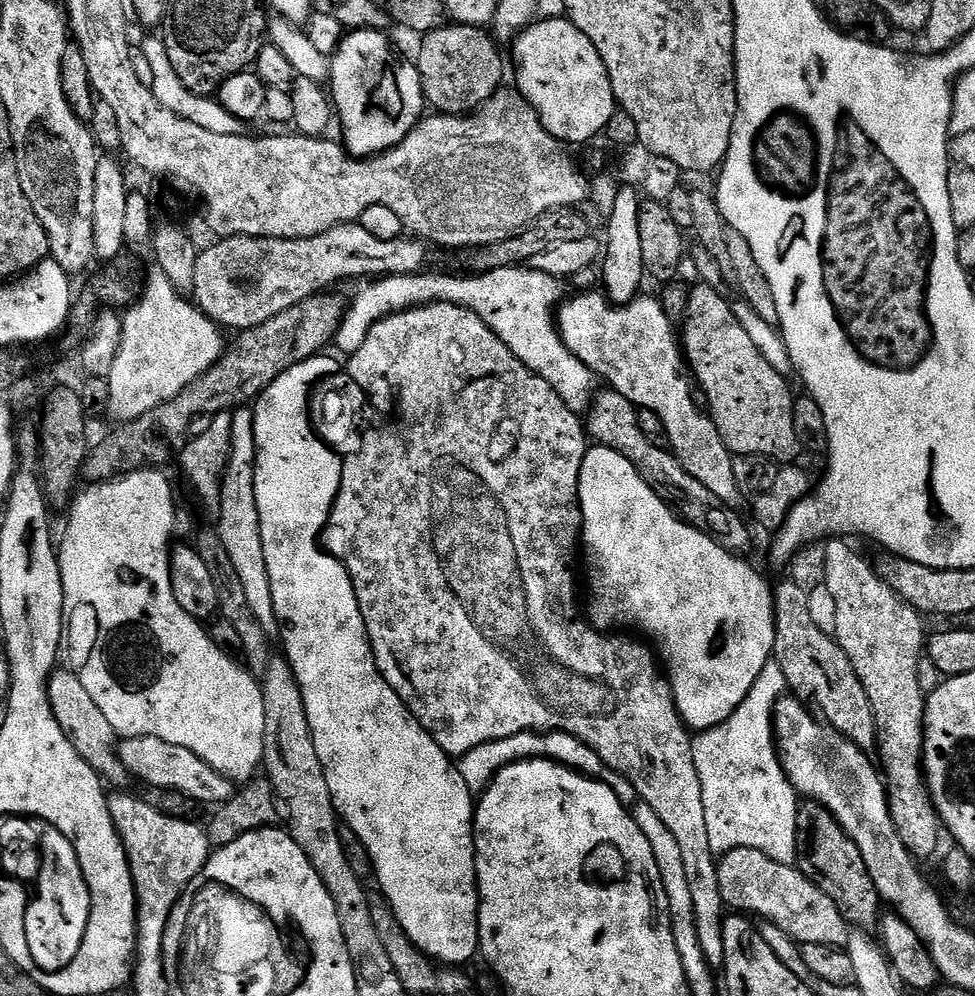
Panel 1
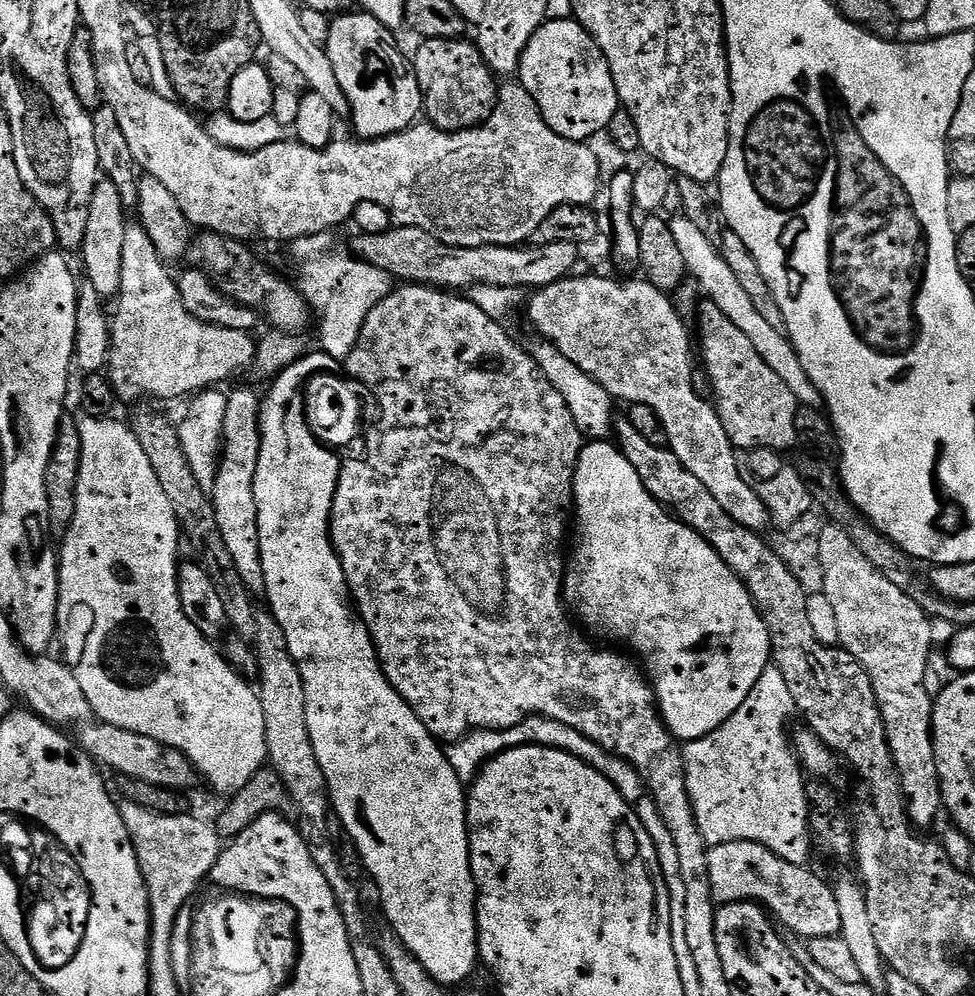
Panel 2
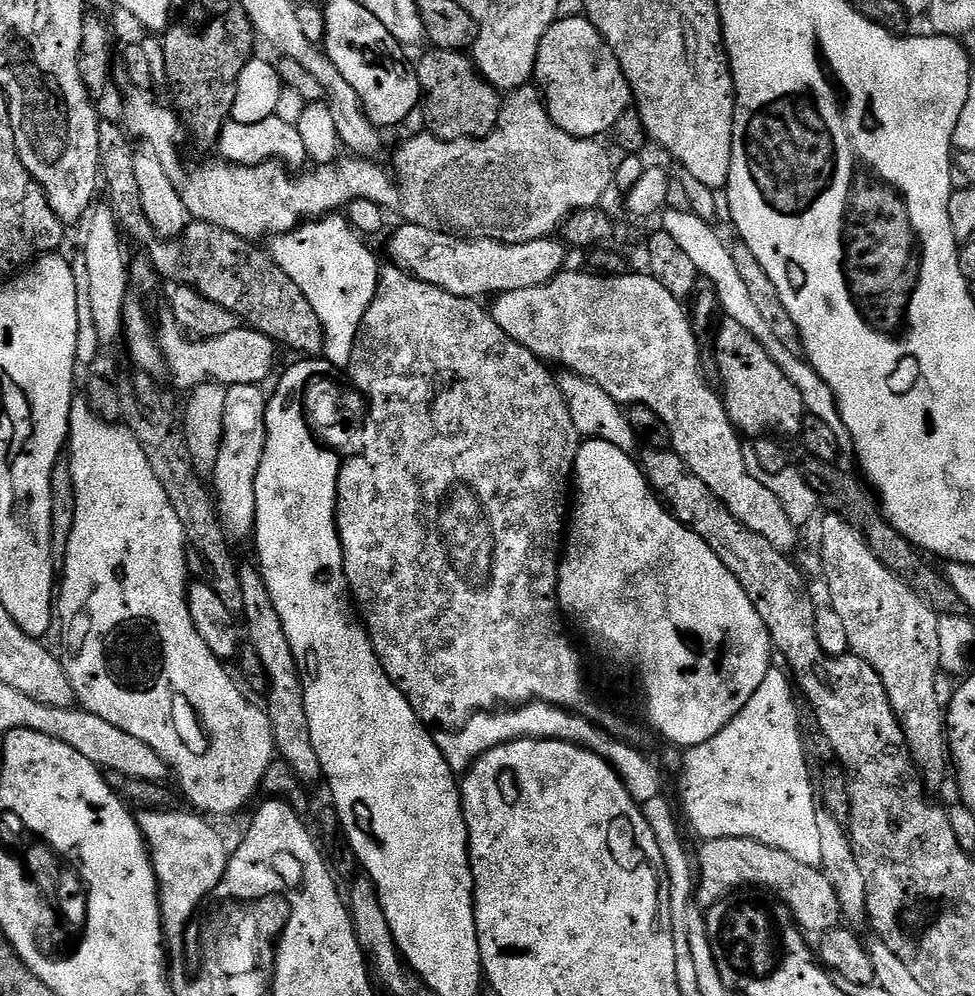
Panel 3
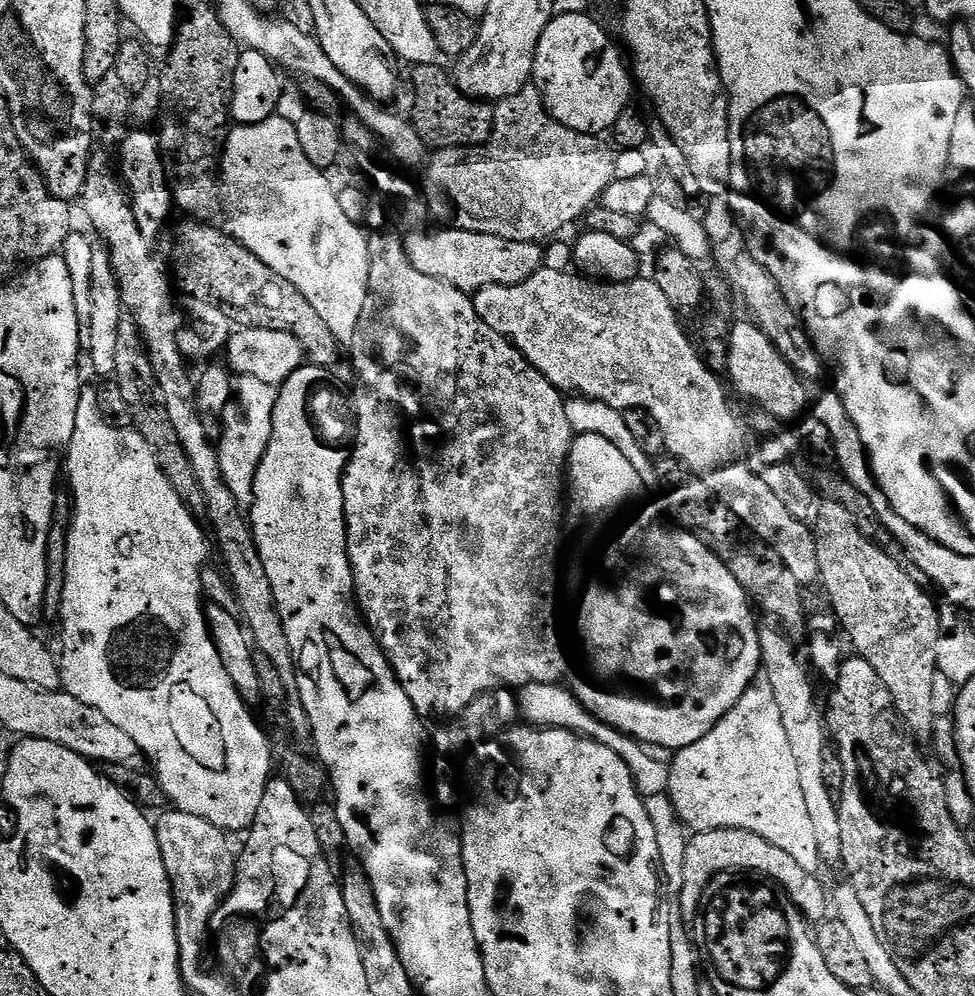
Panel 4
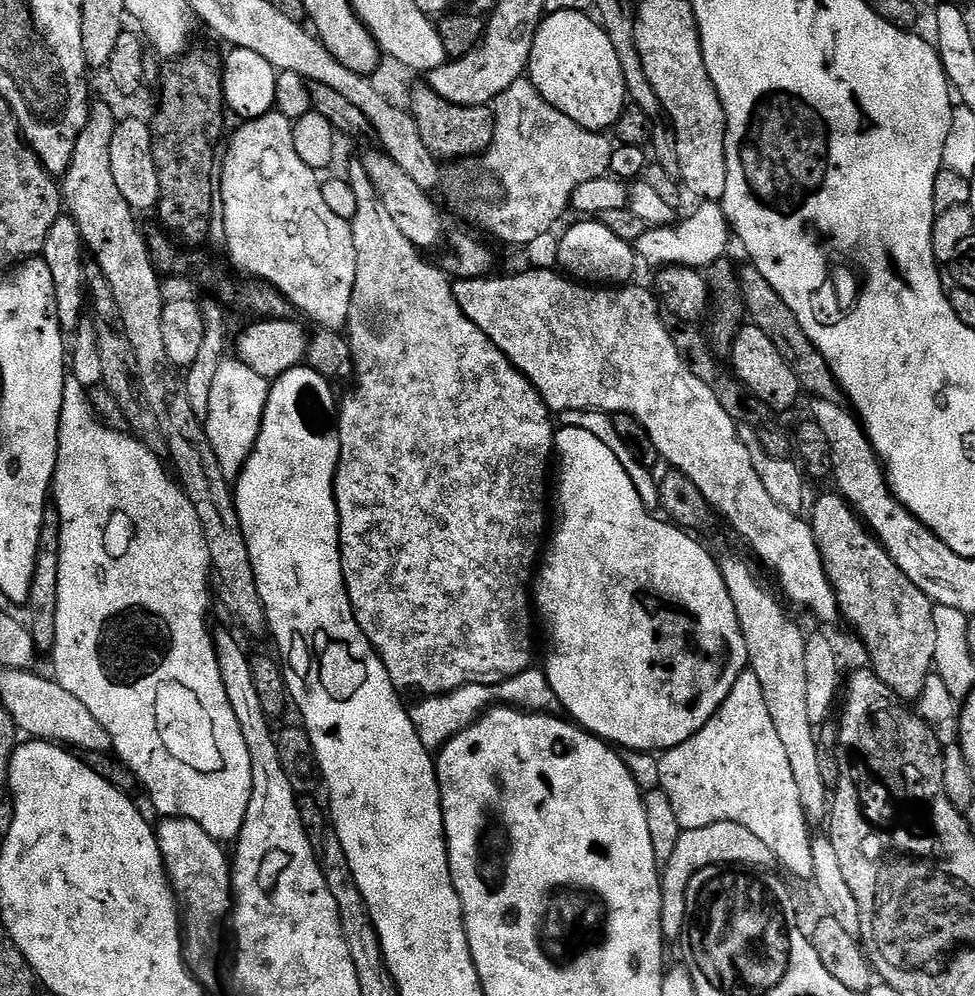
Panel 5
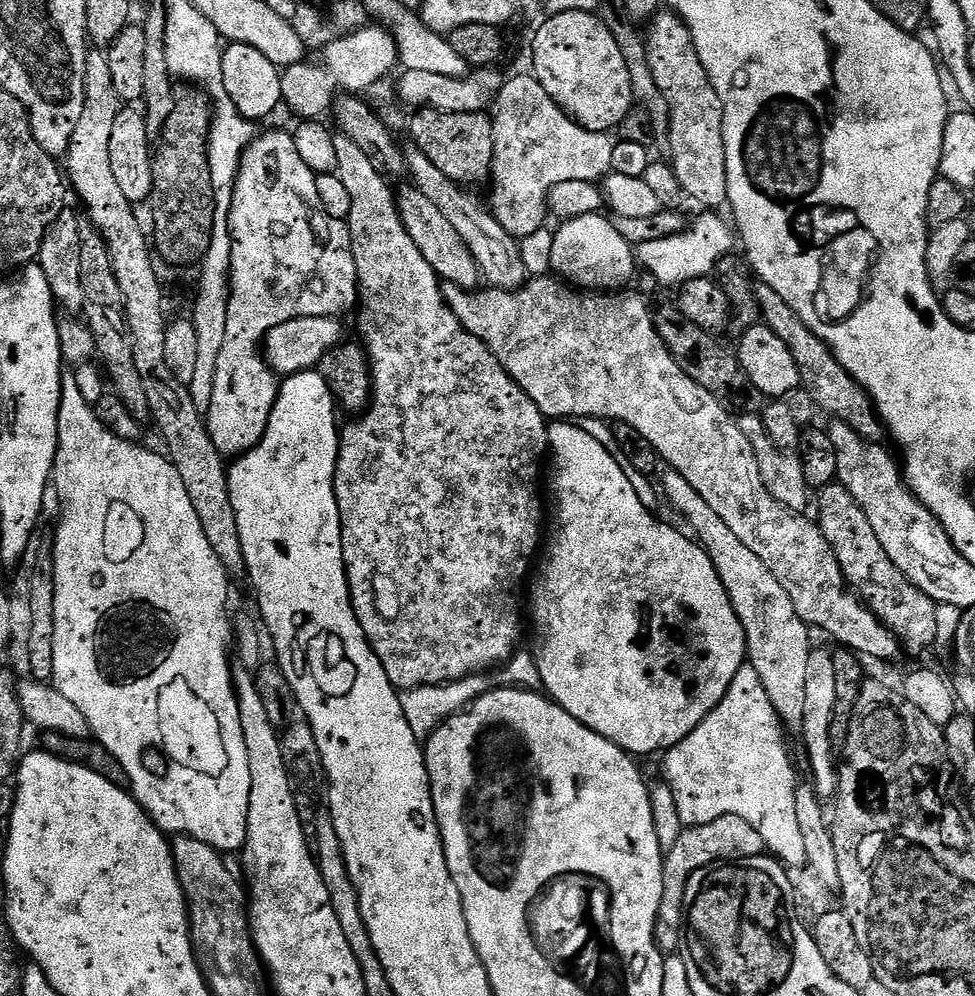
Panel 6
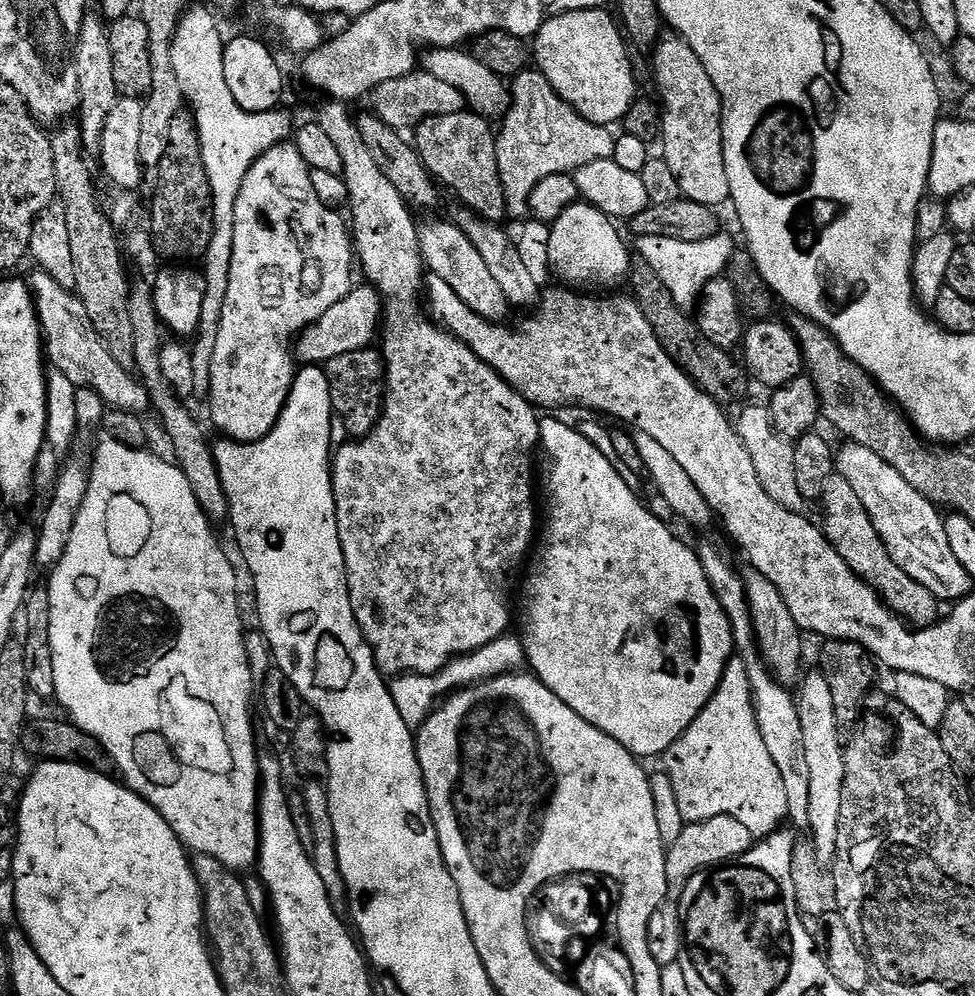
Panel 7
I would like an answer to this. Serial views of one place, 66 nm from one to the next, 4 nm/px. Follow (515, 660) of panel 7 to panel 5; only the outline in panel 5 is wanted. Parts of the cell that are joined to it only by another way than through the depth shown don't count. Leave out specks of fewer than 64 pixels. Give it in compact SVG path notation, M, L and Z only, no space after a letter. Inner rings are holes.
M540 666L522 670L516 676L509 676L501 684L467 684L458 690L447 692L444 696L424 696L417 700L420 701L410 708L414 730L418 730L418 738L422 738L422 746L426 746L429 750L443 748L446 741L469 728L493 705L515 706L521 710L527 709L529 712L548 714L558 704L556 694L548 681L548 675Z

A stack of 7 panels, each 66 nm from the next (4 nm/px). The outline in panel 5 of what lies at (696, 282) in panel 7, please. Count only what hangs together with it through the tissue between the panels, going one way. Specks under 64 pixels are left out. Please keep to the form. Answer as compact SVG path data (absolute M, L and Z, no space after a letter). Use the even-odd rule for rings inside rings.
M703 201L698 206L696 212L678 228L671 225L649 227L634 245L639 259L653 268L685 267L697 270L723 259L727 255L729 242L732 242L731 224L728 223L724 207L719 201Z

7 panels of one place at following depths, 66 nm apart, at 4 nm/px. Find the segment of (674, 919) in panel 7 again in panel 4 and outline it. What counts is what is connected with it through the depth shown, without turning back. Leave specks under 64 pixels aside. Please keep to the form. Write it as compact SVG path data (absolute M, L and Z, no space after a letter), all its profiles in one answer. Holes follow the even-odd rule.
M727 828L695 833L686 846L680 896L686 898L702 895L703 897L709 891L708 883L719 872L740 871L757 872L760 875L757 877L767 878L773 885L779 886L809 922L823 921L829 915L830 892L829 889L828 892L824 889L823 882L819 880L821 877L817 873L805 870L797 860L790 858L790 854L786 854L786 850L774 846L774 842L766 842L766 838L758 838L758 834L750 834L750 830Z

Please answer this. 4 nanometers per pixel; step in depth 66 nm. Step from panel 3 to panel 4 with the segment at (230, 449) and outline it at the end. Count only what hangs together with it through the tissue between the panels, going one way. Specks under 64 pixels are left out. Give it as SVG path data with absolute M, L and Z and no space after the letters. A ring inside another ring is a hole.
M236 376L230 403L222 413L224 429L220 432L220 440L218 439L222 478L226 480L230 494L234 494L236 501L245 510L251 509L254 478L266 454L266 446L270 446L276 394L275 387L266 382L258 382L258 378Z

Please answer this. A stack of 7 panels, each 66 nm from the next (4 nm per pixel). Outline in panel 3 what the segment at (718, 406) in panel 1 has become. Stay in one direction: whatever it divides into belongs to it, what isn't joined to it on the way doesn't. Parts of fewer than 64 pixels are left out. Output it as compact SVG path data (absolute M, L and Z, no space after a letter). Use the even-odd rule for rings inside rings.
M727 318L721 319L719 324L720 329L716 332L716 364L720 367L720 380L724 383L724 388L722 387L724 409L728 412L732 425L745 437L764 436L767 432L799 437L804 427L806 409L802 402L802 394L798 394L798 386L794 386L794 382L790 382L790 378L786 378L786 374L778 370L774 358L766 354L762 342L758 342L758 338L750 334L750 330L738 326L738 322Z

